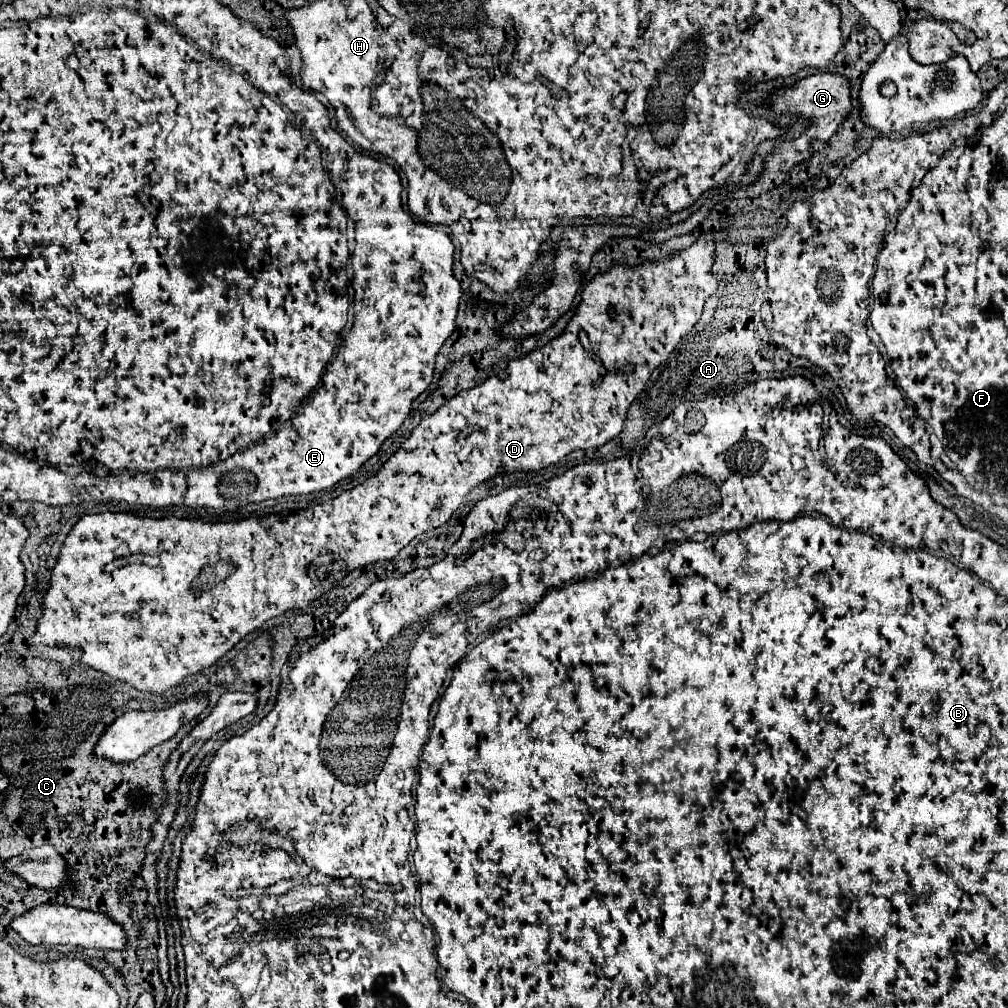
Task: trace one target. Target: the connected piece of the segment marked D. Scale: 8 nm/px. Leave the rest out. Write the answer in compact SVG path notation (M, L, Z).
M712 235L700 237L692 247L686 251L680 251L676 255L670 255L668 259L646 263L642 267L628 269L628 267L612 267L608 273L596 275L582 291L582 303L576 309L576 315L572 317L572 323L564 329L564 333L556 339L552 339L548 345L528 353L526 357L514 359L508 365L508 377L494 383L484 383L474 389L460 391L450 401L446 401L436 413L424 417L420 425L412 431L408 441L402 443L402 447L384 463L384 467L370 479L366 479L362 485L354 487L352 491L340 493L336 499L312 505L308 509L300 509L294 513L282 513L282 515L268 515L268 517L246 517L236 521L200 521L200 519L178 519L173 515L166 519L146 519L136 517L129 512L104 512L86 514L68 533L64 539L64 545L60 549L56 567L52 569L50 577L50 591L44 597L44 609L42 617L38 619L38 629L30 637L30 653L34 657L50 659L60 663L60 667L66 671L72 667L72 663L84 663L88 667L94 667L96 671L108 673L114 679L128 681L138 691L150 691L150 693L164 693L170 691L182 677L194 675L202 671L208 665L214 665L226 651L230 651L242 637L258 629L264 621L278 617L294 607L306 607L310 601L332 589L332 583L346 577L352 569L364 567L368 563L374 563L378 559L392 559L398 555L402 547L406 547L414 537L420 533L444 525L454 511L460 507L462 499L482 481L498 475L500 471L540 471L548 465L558 463L562 457L576 449L592 449L608 443L622 431L622 423L626 419L626 413L638 393L644 389L646 381L650 379L652 371L664 363L670 353L676 349L678 341L696 325L696 321L702 315L706 299L716 291L716 279L712 275L712 263L714 263L714 243Z

